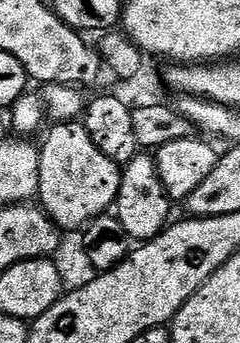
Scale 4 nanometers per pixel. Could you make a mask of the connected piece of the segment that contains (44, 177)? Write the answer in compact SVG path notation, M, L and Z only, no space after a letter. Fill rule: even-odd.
M78 120L55 123L39 145L40 183L38 204L60 230L82 230L94 217L102 217L114 206L121 191L121 166L97 151L89 131Z

